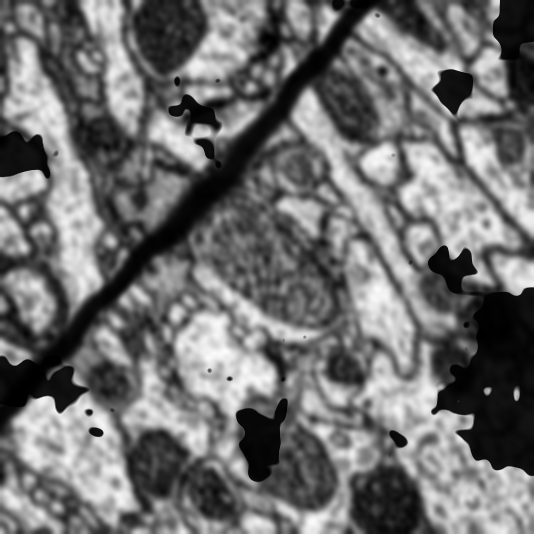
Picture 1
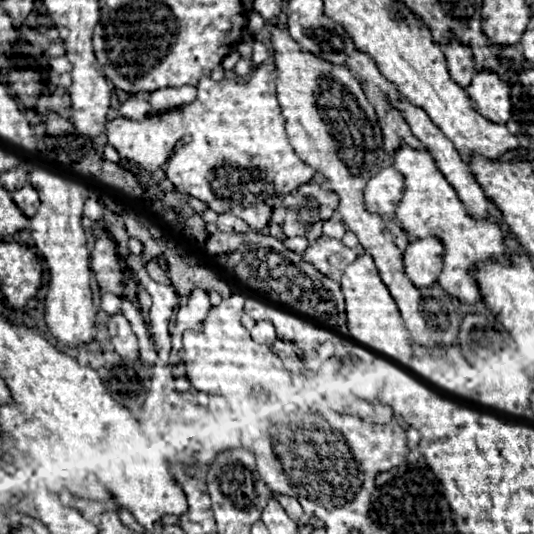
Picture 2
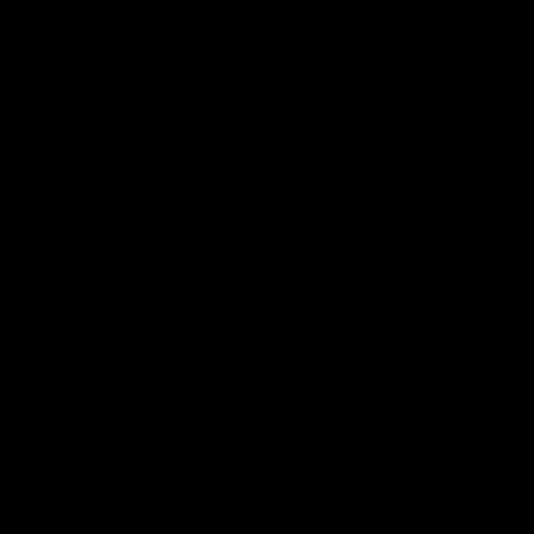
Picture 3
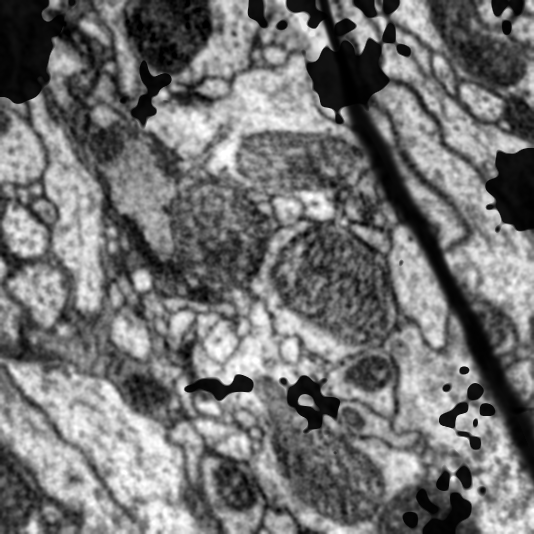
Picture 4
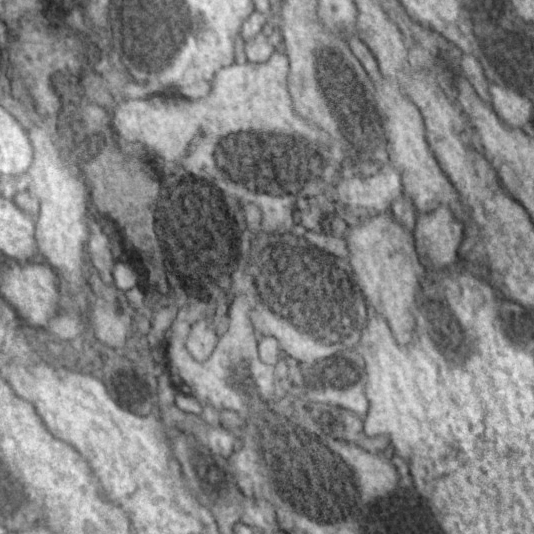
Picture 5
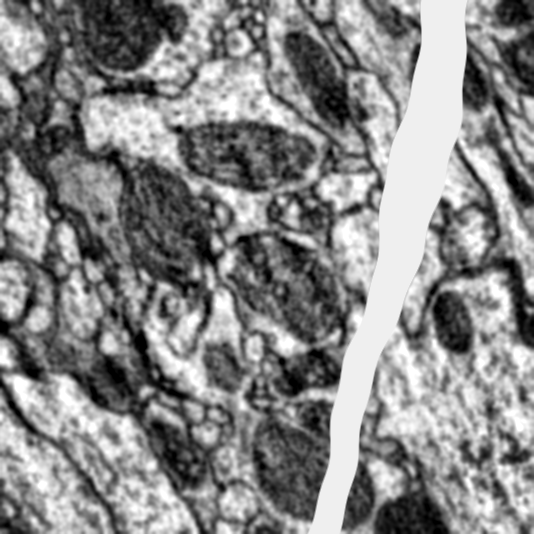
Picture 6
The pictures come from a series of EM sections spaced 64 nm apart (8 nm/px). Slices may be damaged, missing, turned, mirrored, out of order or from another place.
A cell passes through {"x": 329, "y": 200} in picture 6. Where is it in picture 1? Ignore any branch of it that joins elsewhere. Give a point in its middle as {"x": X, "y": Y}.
{"x": 382, "y": 164}

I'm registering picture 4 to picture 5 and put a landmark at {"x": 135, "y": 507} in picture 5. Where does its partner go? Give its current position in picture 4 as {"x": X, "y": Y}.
{"x": 150, "y": 511}

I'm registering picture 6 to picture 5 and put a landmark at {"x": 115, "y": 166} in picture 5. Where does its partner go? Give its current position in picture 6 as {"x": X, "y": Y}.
{"x": 80, "y": 158}

